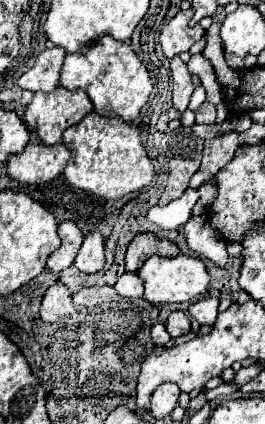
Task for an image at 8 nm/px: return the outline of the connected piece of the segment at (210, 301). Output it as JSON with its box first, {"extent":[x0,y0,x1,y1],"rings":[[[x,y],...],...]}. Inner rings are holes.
{"extent":[188,296,218,324],"rings":[[[216,296],[200,298],[198,302],[194,302],[194,304],[188,308],[188,312],[190,312],[190,316],[196,318],[200,324],[214,324],[216,314],[218,314],[218,298],[216,298]]]}

